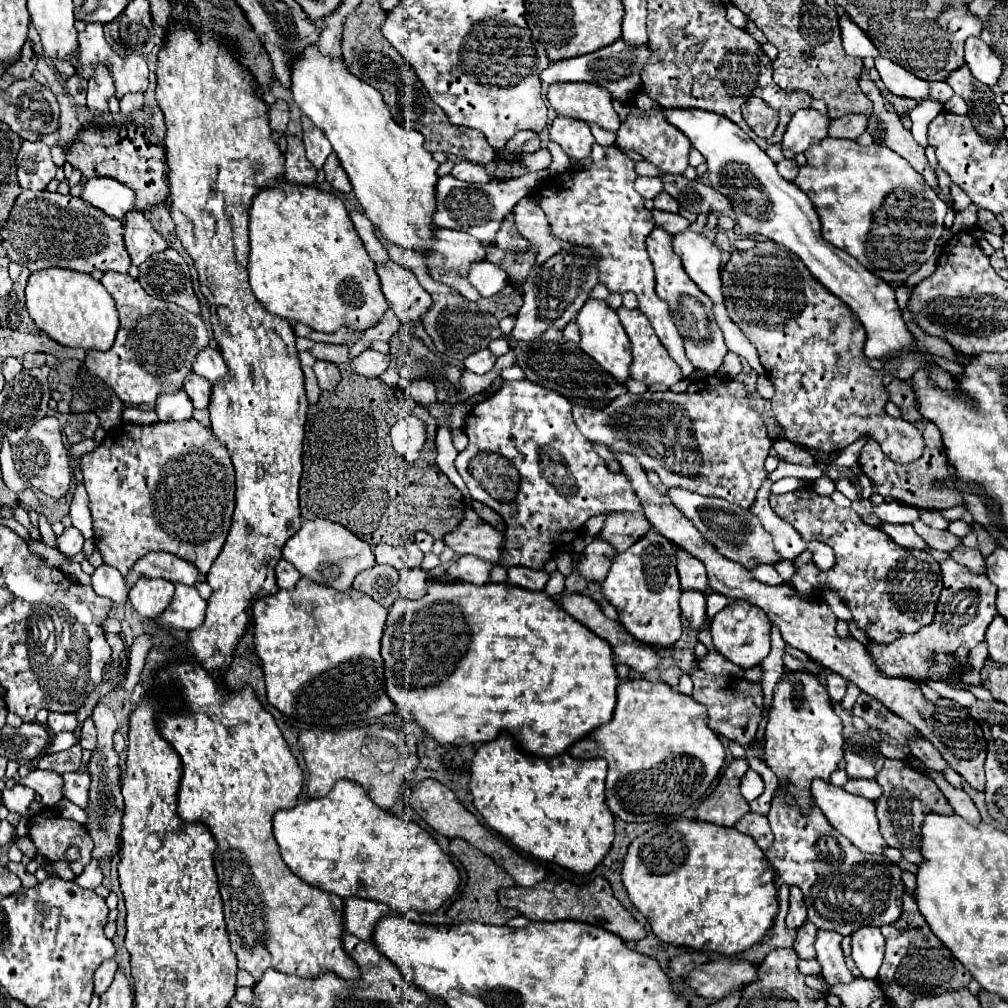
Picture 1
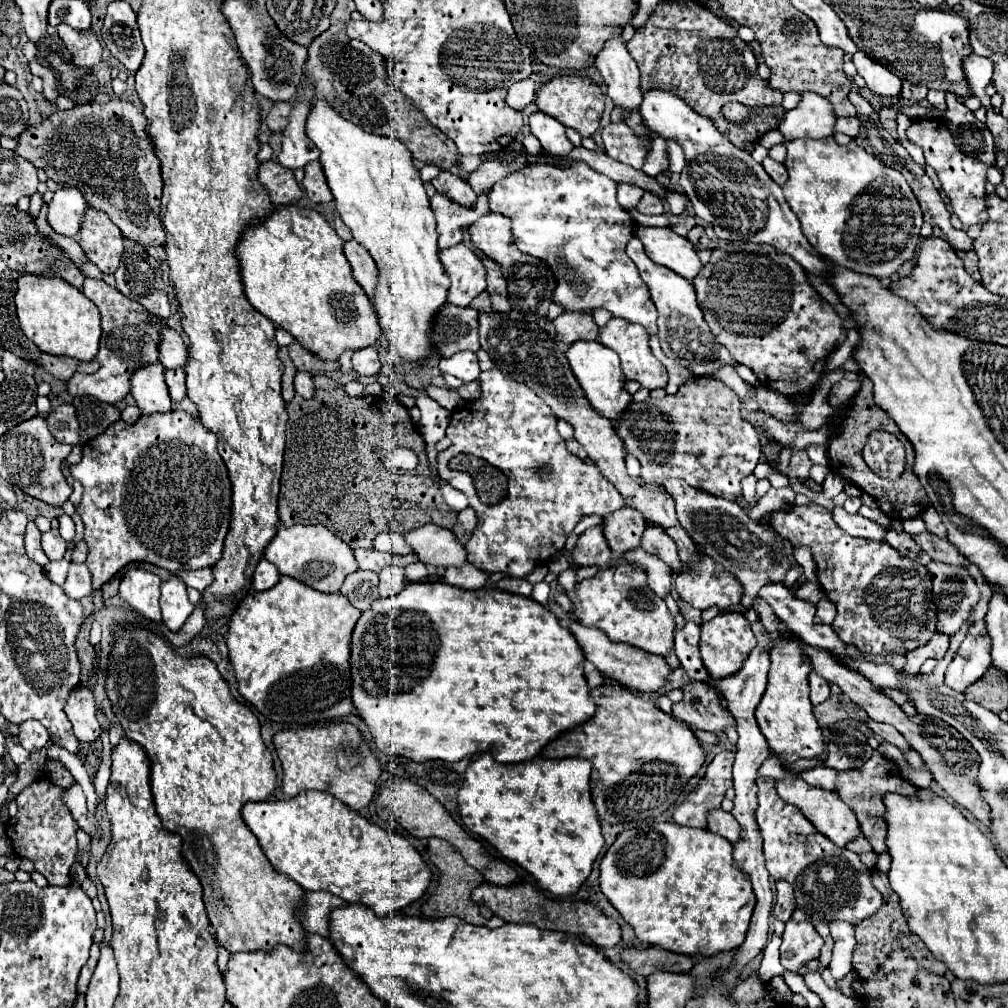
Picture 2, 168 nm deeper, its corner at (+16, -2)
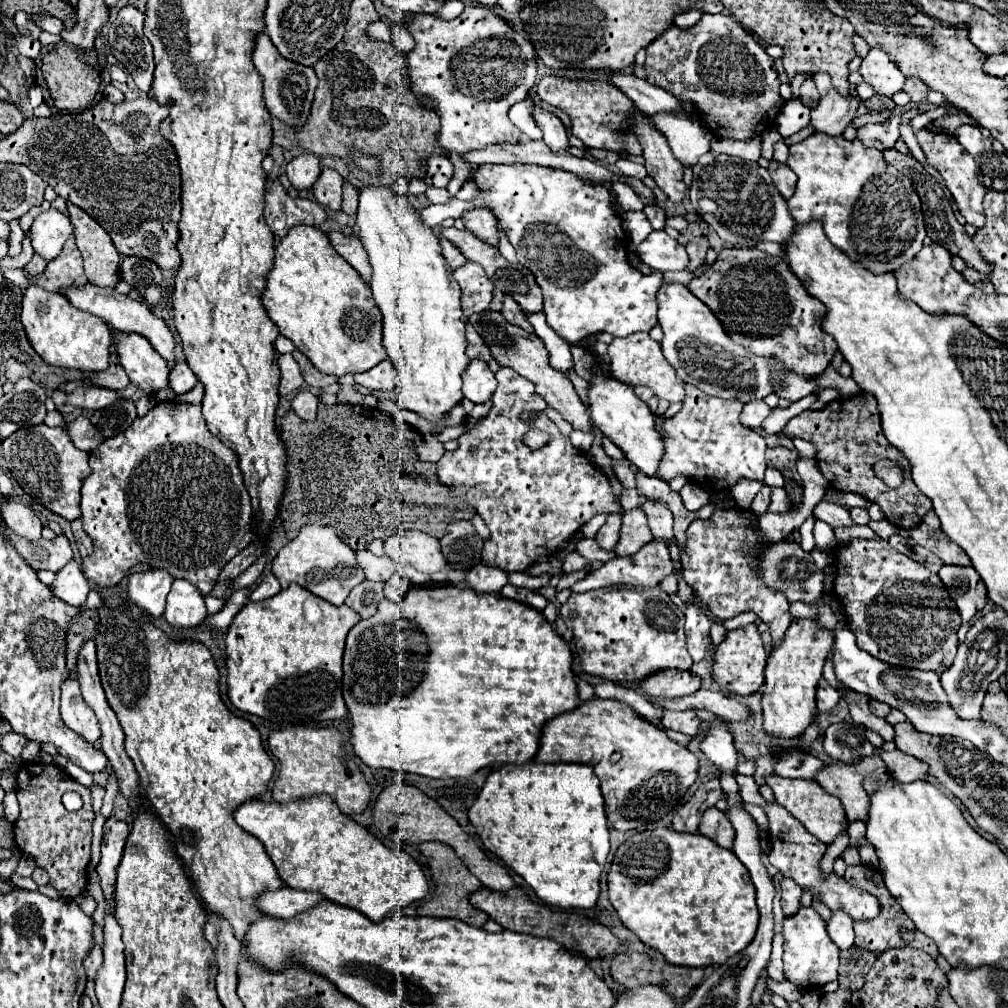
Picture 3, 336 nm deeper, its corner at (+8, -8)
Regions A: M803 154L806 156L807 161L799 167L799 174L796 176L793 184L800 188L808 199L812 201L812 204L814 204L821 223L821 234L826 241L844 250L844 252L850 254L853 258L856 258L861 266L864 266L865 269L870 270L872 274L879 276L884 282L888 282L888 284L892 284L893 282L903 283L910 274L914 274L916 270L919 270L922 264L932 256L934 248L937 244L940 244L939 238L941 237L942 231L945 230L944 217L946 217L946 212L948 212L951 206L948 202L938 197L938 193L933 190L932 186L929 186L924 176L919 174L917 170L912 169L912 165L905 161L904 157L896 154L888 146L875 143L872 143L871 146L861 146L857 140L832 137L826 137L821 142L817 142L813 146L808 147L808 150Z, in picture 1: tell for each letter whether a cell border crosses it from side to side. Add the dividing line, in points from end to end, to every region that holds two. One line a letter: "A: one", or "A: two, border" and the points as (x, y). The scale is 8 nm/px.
A: one

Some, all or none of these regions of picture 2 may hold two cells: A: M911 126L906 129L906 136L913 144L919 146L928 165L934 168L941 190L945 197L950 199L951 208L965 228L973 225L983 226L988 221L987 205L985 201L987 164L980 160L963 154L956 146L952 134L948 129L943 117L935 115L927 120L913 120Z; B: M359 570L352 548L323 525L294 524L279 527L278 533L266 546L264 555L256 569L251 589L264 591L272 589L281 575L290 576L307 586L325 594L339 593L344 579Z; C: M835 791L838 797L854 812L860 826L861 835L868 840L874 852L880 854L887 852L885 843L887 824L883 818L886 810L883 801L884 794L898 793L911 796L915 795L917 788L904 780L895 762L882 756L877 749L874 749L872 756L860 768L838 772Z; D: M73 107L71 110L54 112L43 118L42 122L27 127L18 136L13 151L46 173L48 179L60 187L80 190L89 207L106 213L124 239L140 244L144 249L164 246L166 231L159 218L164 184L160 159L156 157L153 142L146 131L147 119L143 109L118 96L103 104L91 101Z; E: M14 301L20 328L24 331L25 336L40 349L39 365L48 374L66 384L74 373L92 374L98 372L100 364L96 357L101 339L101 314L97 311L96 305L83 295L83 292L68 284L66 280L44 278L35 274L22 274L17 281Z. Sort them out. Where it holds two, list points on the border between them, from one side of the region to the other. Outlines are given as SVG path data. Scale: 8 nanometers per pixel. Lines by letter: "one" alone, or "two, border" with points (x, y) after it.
A: one
B: two, border (263, 556), (272, 564), (281, 574)
C: one
D: one
E: two, border (41, 353), (66, 355), (82, 361), (90, 361), (95, 358)

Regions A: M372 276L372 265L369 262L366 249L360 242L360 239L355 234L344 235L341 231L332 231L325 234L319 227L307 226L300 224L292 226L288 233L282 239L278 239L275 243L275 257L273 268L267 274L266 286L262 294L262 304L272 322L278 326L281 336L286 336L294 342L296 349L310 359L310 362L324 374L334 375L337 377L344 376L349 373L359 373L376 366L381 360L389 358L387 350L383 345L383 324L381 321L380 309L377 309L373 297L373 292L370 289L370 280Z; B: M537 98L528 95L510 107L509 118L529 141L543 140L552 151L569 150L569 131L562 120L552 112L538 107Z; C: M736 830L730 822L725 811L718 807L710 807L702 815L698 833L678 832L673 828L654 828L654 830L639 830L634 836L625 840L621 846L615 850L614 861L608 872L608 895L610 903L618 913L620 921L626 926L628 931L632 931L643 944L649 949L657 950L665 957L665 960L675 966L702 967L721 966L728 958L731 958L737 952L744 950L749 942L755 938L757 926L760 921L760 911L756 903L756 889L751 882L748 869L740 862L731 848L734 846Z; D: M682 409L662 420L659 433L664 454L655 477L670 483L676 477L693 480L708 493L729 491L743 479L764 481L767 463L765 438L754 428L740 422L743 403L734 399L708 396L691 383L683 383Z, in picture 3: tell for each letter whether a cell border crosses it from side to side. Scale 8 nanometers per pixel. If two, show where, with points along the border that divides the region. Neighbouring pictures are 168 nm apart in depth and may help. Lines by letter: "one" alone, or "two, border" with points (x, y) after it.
A: two, border (327, 234), (331, 245), (357, 272), (361, 279), (368, 284)
B: two, border (537, 107), (533, 110), (532, 117), (543, 139)
C: two, border (698, 833), (702, 833), (719, 845), (730, 849)
D: one

